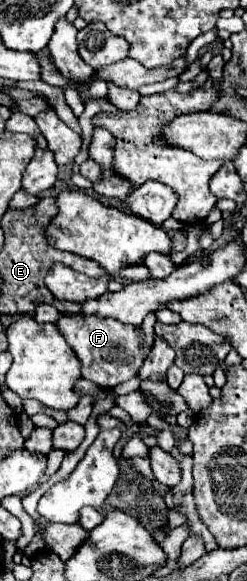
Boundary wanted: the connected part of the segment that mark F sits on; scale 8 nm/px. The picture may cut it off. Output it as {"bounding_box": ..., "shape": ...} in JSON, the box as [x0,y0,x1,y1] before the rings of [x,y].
{"bounding_box":[56,314,144,388],"shape":[[[64,314],[56,322],[58,332],[66,338],[74,354],[82,364],[82,378],[92,380],[102,388],[114,388],[126,380],[130,380],[142,366],[144,354],[140,352],[140,336],[138,326],[122,324],[114,318],[100,318],[100,316],[78,316],[78,314]]]}

